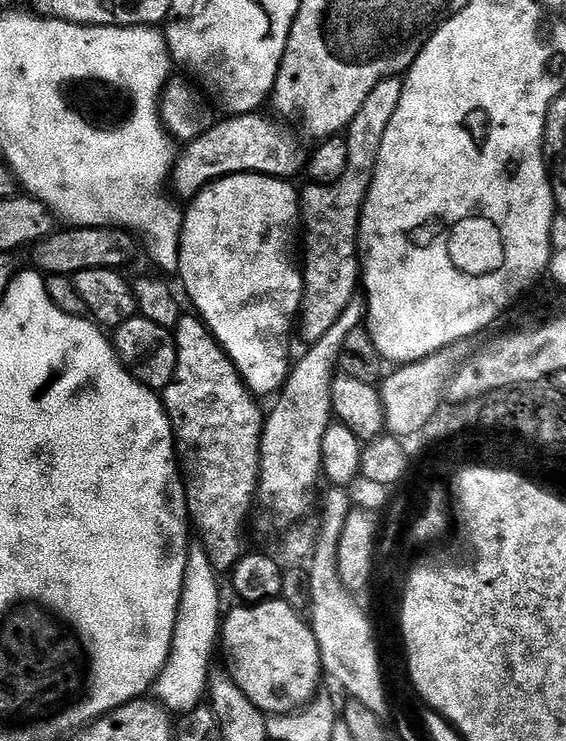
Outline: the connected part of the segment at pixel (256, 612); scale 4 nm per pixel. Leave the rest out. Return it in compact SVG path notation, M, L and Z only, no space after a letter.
M283 598L239 607L222 620L222 652L224 650L228 655L228 672L235 687L265 714L295 713L303 709L317 695L322 677L320 647L312 633L312 624L304 621L305 617L294 611Z

